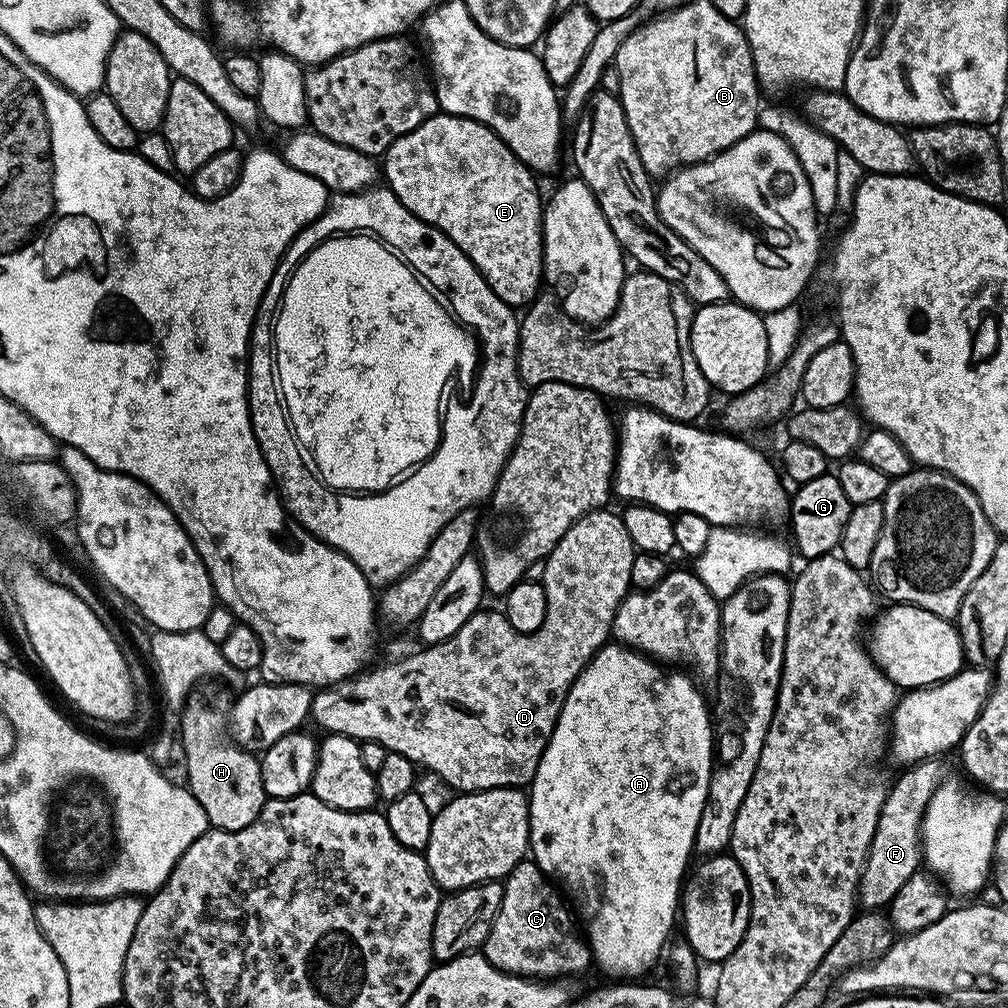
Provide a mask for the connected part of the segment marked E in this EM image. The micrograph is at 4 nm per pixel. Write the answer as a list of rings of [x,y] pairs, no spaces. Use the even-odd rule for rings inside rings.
[[[437,114],[431,116],[429,120],[423,120],[418,127],[410,130],[410,134],[402,134],[402,138],[398,138],[386,149],[382,157],[382,176],[383,179],[384,176],[388,179],[385,180],[386,187],[396,195],[398,202],[402,202],[402,206],[406,206],[406,210],[410,210],[410,214],[414,214],[422,222],[434,226],[442,234],[449,236],[466,253],[473,266],[486,278],[490,290],[494,290],[494,294],[498,294],[498,298],[502,298],[504,304],[527,306],[541,295],[540,284],[542,288],[544,280],[544,229],[542,227],[542,196],[540,200],[540,192],[536,189],[535,178],[537,179],[537,177],[534,175],[533,169],[522,163],[504,145],[502,138],[498,138],[496,133],[490,131],[485,124],[480,124],[477,120],[471,120],[465,116],[449,116],[447,114]]]

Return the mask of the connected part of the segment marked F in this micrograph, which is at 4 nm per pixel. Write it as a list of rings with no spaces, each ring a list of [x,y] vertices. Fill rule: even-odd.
[[[929,758],[905,767],[900,777],[891,781],[888,797],[880,811],[878,826],[874,830],[874,842],[870,842],[868,857],[864,863],[864,873],[860,875],[858,904],[864,910],[884,910],[892,899],[910,882],[914,873],[922,868],[922,841],[920,827],[924,821],[924,811],[946,772],[940,769],[941,761]]]

